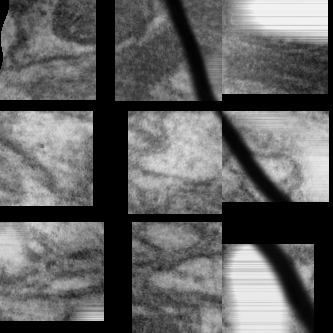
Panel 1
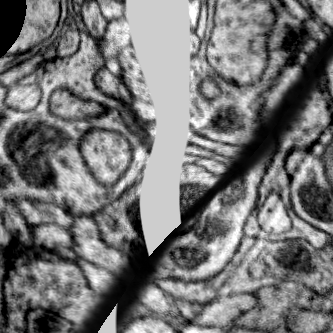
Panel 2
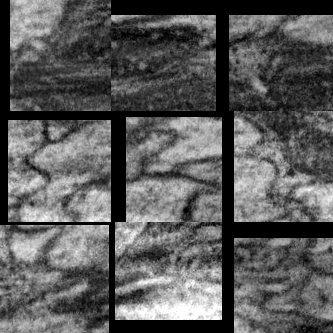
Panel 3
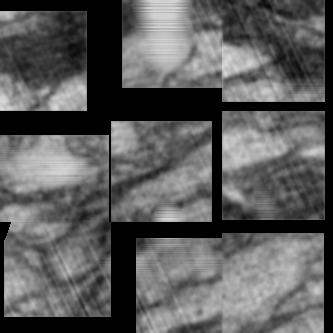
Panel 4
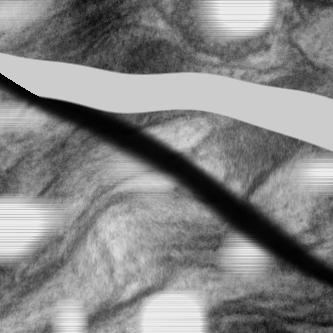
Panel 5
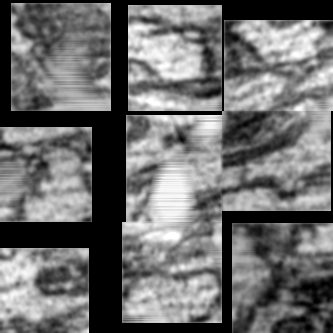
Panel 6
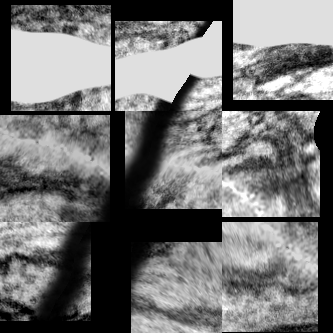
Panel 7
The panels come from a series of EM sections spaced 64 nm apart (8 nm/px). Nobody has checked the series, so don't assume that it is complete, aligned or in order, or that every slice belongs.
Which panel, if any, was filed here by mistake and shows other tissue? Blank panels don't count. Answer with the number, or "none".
2

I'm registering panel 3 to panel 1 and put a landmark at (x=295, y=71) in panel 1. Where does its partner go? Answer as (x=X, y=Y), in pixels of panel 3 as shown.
(x=78, y=95)

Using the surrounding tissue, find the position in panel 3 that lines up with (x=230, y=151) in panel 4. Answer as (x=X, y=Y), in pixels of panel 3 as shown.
(x=201, y=311)

